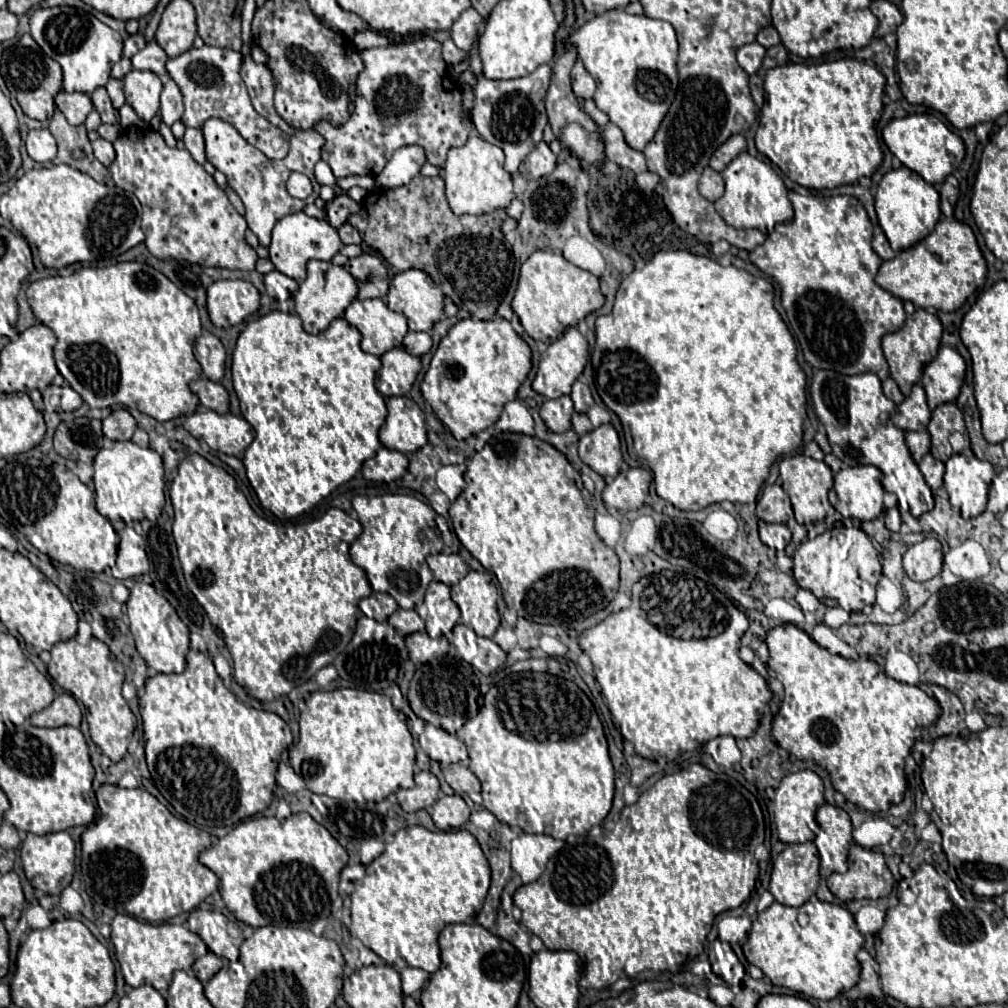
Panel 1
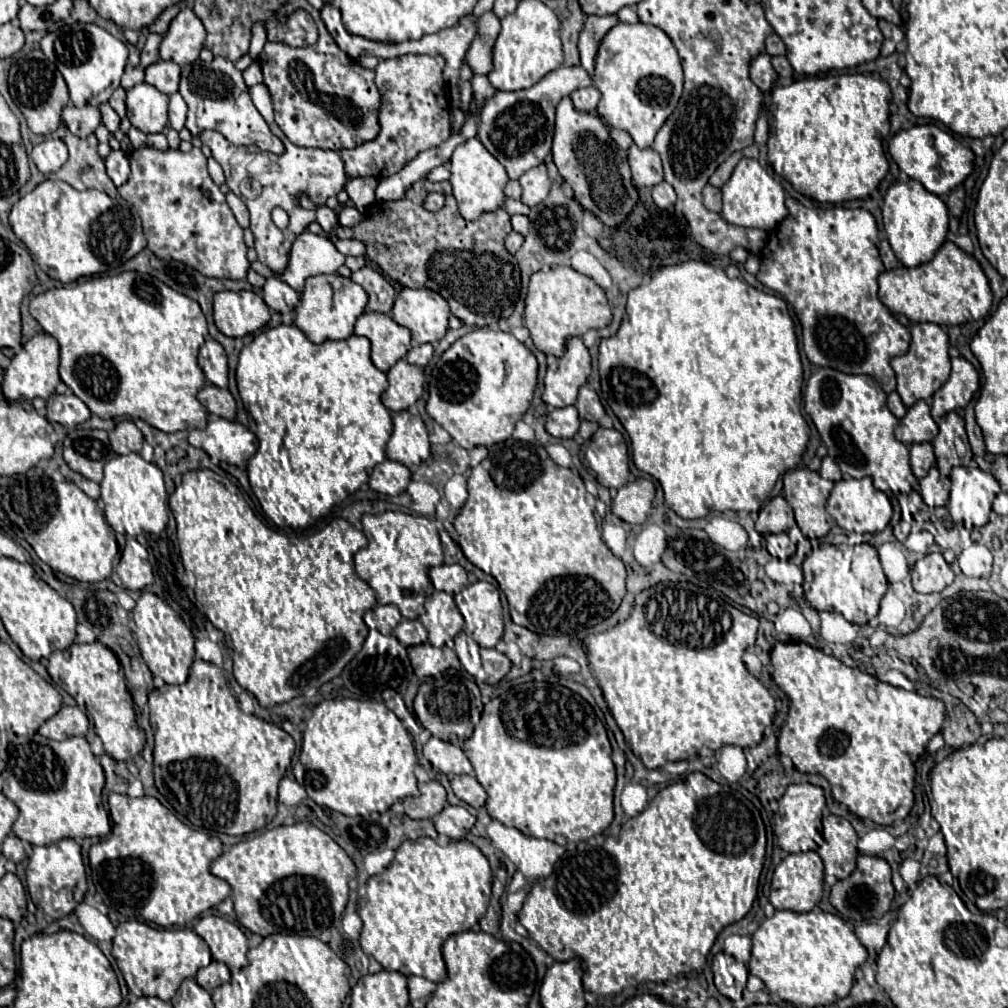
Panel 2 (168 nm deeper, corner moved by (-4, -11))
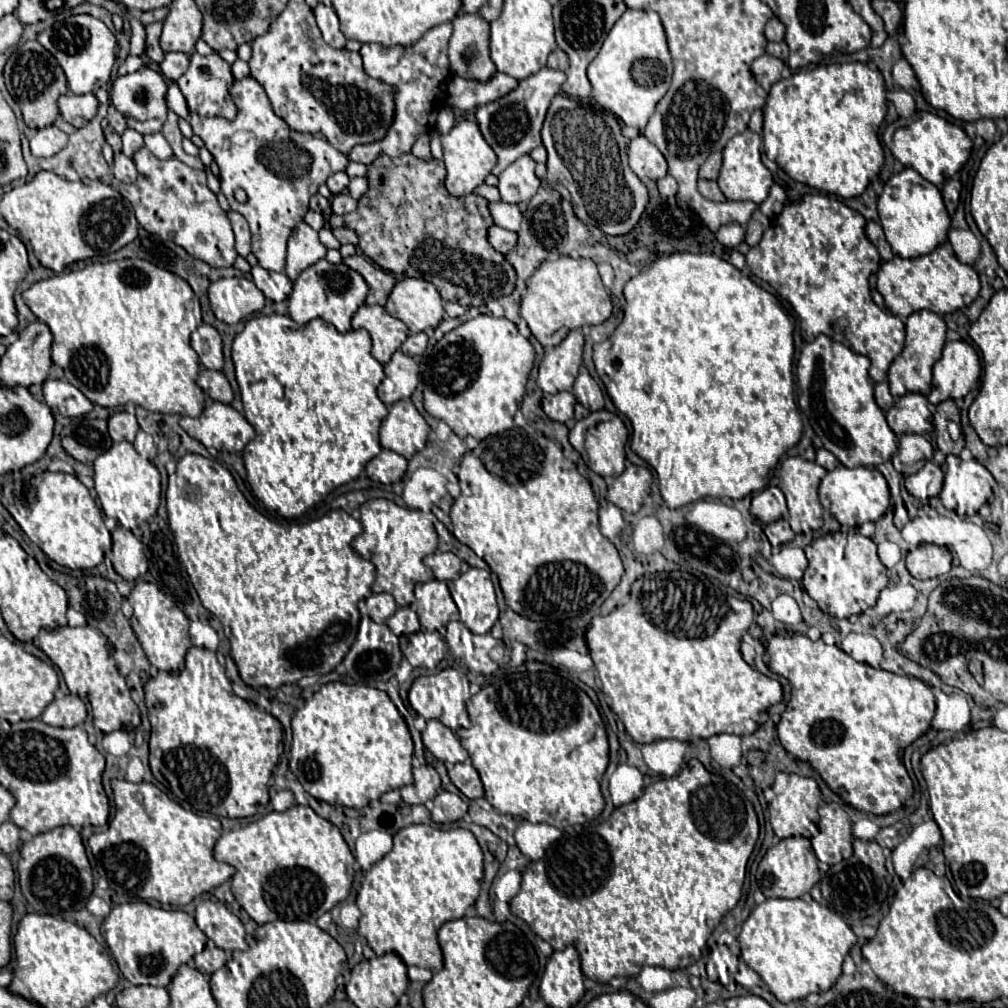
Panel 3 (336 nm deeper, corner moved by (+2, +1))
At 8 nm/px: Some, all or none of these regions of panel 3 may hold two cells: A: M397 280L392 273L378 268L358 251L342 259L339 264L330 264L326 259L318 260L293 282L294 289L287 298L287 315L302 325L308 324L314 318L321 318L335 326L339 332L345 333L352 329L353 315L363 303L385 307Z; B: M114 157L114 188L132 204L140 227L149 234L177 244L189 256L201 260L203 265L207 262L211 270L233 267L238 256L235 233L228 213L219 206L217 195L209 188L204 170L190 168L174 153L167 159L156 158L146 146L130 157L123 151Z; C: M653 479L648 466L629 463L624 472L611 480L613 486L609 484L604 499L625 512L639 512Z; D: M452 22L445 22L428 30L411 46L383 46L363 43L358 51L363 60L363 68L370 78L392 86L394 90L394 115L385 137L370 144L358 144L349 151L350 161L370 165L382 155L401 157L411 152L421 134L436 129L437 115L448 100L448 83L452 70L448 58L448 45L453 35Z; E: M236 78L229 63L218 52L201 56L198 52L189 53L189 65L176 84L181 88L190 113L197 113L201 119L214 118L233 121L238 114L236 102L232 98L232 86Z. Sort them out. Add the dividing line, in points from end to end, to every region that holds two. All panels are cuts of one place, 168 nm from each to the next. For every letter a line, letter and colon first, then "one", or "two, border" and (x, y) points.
A: two, border (341, 261), (354, 269), (368, 286), (365, 302)
B: two, border (131, 157), (136, 170), (136, 177), (130, 182), (115, 181)
C: one
D: one
E: one

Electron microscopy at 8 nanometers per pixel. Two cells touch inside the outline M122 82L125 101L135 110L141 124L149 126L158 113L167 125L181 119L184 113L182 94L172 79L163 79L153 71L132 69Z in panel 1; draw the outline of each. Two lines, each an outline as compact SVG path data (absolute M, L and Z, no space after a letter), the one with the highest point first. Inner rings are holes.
M132 69L122 82L125 101L135 110L141 124L149 126L151 119L160 112L163 77L153 71Z
M163 79L163 89L160 93L160 117L167 125L173 125L181 119L184 113L184 104L181 90L172 79Z

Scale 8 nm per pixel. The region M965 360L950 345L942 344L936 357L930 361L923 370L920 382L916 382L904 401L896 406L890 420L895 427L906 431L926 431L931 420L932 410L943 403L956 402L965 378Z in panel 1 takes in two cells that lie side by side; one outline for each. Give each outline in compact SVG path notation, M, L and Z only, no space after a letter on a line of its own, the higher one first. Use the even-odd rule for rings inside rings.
M947 344L940 346L936 357L927 364L920 378L930 409L956 402L965 378L965 365L964 358L954 347Z
M916 382L904 401L896 406L890 420L895 427L906 431L926 431L931 420L932 409L927 406L927 398L922 382Z

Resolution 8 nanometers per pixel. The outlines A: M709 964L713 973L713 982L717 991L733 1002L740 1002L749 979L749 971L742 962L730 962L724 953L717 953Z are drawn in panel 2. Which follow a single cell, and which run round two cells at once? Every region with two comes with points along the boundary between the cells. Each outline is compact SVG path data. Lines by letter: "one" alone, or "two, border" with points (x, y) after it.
A: one

